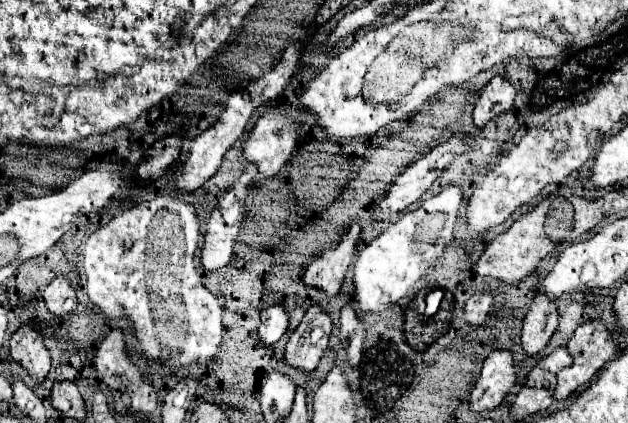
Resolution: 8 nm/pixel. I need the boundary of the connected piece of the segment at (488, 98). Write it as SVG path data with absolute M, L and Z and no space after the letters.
M494 76L486 84L486 88L482 90L482 94L476 102L474 124L484 126L496 114L510 110L514 106L514 100L516 100L516 86L502 76Z

